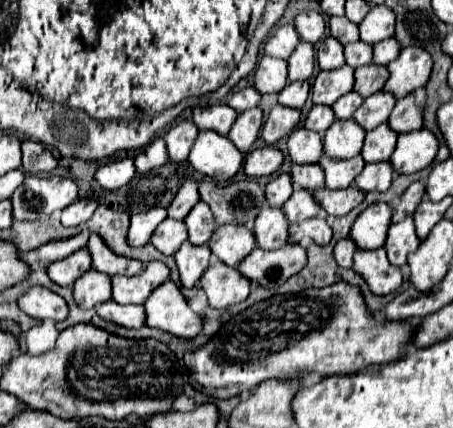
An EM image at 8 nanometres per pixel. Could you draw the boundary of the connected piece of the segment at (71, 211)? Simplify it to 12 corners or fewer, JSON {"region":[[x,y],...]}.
{"region":[[76,199],[62,211],[62,225],[88,221],[98,207],[96,199]]}

